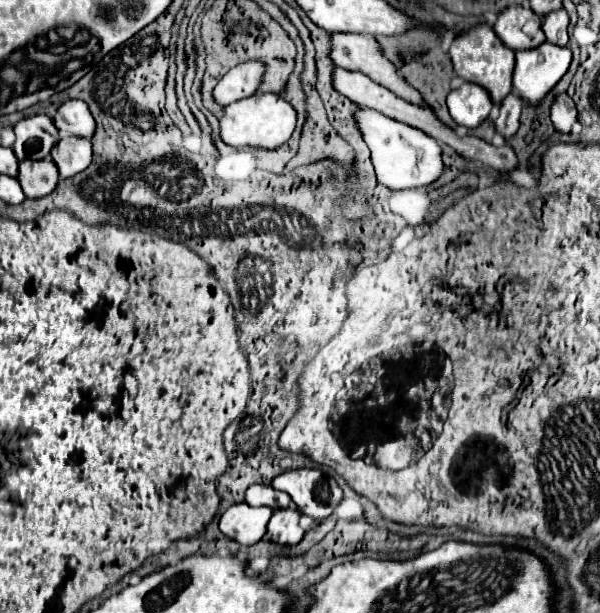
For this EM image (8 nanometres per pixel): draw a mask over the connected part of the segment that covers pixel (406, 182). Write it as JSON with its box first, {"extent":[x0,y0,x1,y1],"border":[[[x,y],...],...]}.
{"extent":[357,108,445,192],"border":[[[367,108],[357,112],[357,122],[367,146],[371,148],[373,166],[381,186],[393,192],[405,190],[405,188],[423,188],[437,182],[445,172],[445,166],[441,160],[441,146],[435,138],[427,136],[425,132]]]}

